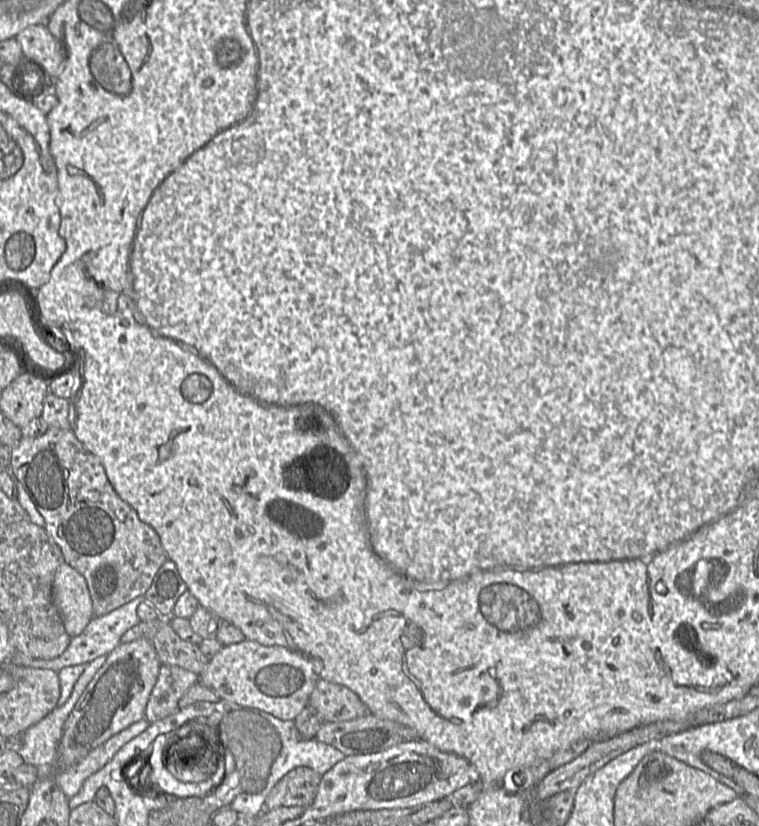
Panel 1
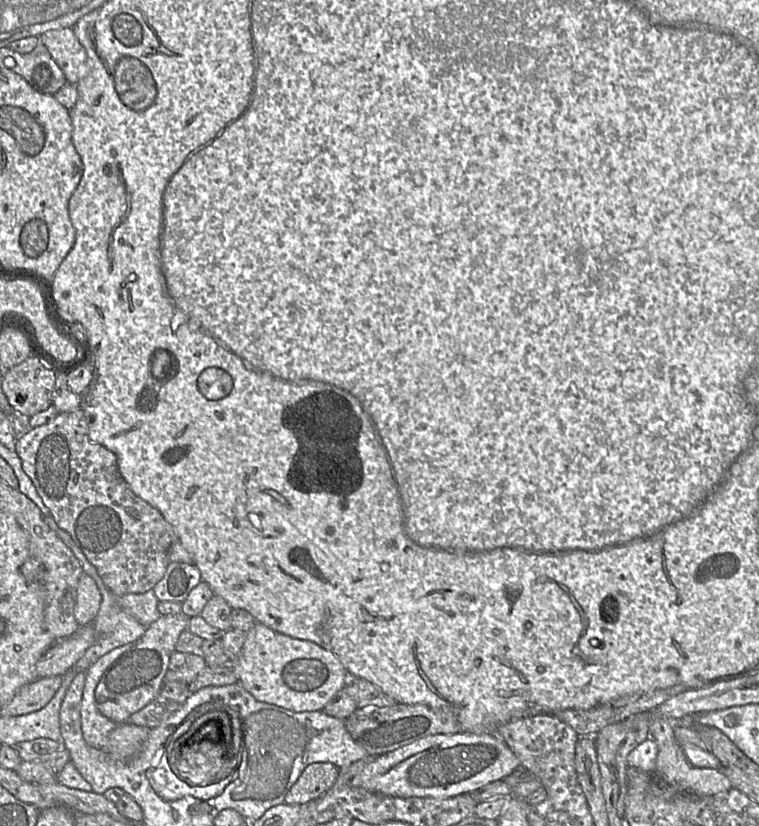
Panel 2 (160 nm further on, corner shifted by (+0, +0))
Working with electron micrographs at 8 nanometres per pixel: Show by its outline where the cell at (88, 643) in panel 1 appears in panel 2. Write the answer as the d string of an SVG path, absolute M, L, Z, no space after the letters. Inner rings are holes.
M152 589L141 594L127 594L118 600L122 610L146 628L161 617L157 609L158 603L159 600Z

